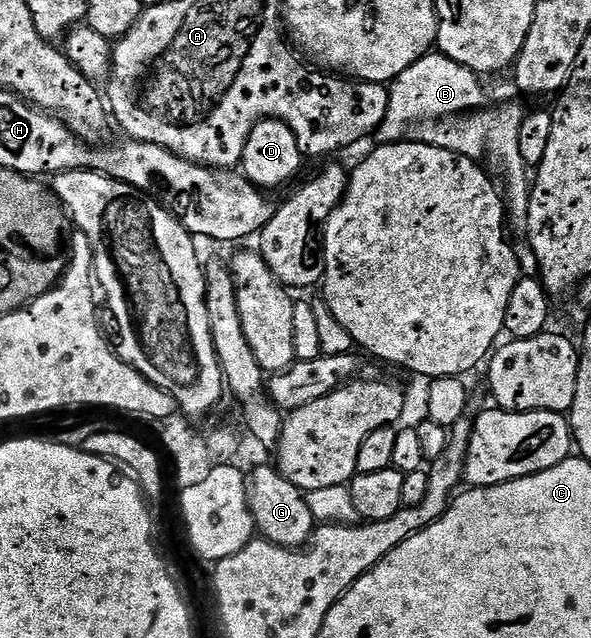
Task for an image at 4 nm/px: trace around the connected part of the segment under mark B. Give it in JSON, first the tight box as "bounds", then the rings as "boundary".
{"bounds":[378,51,533,231],"boundary":[[[439,51],[429,52],[391,82],[389,111],[379,127],[378,137],[386,145],[393,145],[395,141],[417,141],[442,147],[477,163],[483,162],[483,157],[489,157],[504,176],[502,187],[506,192],[511,224],[513,221],[520,231],[524,231],[528,227],[533,182],[530,166],[518,149],[518,131],[522,131],[526,109],[512,101],[518,97],[515,84],[498,86],[492,93],[496,102],[492,102],[480,81],[483,81],[481,74],[473,69],[454,63],[454,59]]]}

